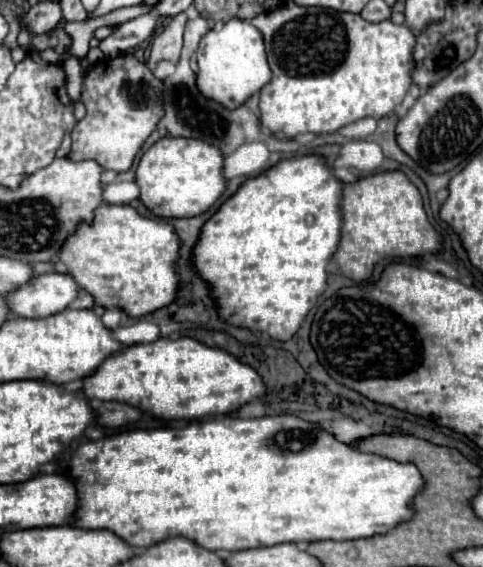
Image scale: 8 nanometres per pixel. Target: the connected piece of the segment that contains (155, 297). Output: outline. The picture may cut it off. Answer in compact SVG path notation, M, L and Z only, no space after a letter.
M106 205L98 207L94 227L78 227L78 235L66 243L60 261L68 265L78 285L94 295L96 305L120 307L138 319L176 301L182 289L180 273L174 271L180 245L172 223L144 217L130 205Z

